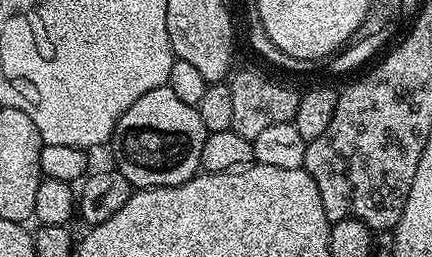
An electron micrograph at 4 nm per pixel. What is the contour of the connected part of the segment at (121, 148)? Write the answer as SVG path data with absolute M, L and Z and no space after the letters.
M168 86L153 88L153 92L145 92L141 100L137 100L121 116L115 126L113 143L115 142L115 162L120 174L131 182L135 188L154 188L156 186L179 186L200 173L201 148L205 144L208 133L201 124L198 109L184 104Z

